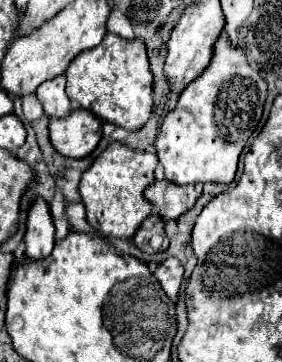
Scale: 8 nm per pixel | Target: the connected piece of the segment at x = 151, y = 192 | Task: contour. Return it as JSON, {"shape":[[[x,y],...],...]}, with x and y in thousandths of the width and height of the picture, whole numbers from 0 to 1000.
{"shape":[[[546,500],[511,528],[511,550],[539,572],[553,572],[574,610],[603,610],[603,605],[631,605],[667,577],[681,577],[702,550],[702,533],[688,511],[624,517],[603,500]]]}

